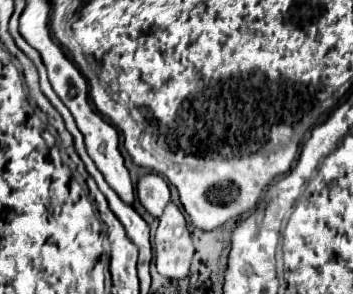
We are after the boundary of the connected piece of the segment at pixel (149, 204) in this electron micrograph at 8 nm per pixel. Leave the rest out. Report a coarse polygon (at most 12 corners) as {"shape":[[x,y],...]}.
{"shape":[[157,173],[143,175],[137,197],[153,217],[169,203],[169,185]]}

